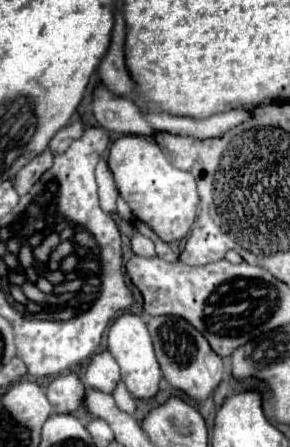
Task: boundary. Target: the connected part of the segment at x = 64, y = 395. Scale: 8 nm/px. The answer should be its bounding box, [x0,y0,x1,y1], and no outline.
[46,374,86,414]

